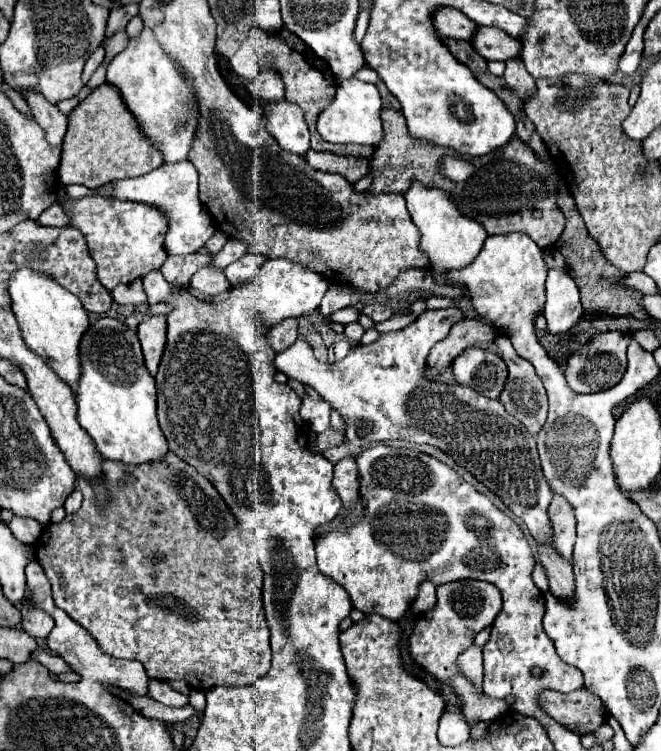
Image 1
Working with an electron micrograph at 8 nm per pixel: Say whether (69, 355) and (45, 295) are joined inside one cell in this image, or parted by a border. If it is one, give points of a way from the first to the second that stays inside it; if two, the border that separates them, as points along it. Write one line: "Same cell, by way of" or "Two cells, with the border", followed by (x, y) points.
Same cell, by way of (57, 316)

